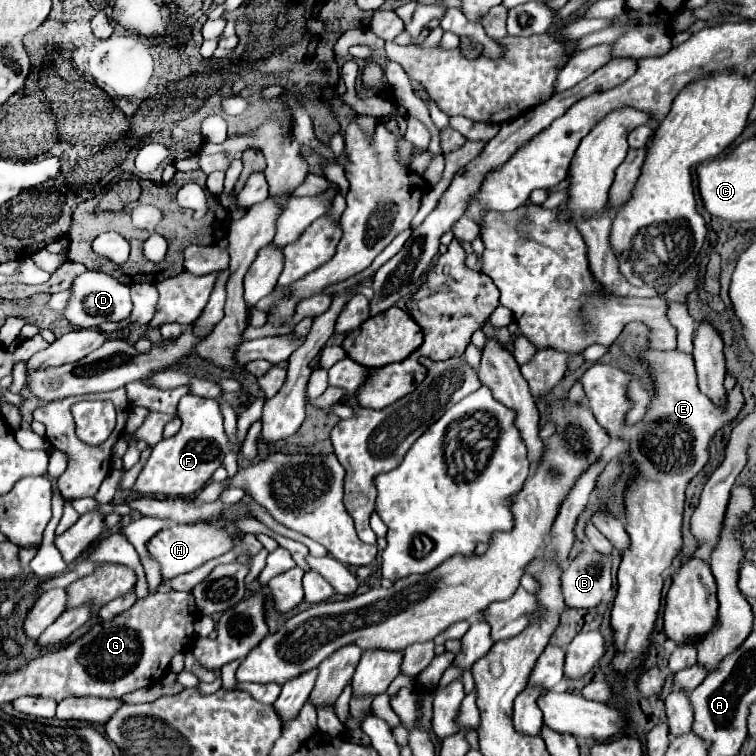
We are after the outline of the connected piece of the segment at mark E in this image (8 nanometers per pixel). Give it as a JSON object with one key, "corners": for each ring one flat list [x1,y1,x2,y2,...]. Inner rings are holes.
{"corners":[[646,350,638,356,638,360,650,366,654,394,644,420,634,426,626,426,626,412,632,408,628,400,628,382,632,376,628,372,596,362,578,378,578,382,584,386,594,418,602,428,606,428,606,432,610,432,610,438,620,438,628,444,628,456,632,458,636,470,634,478,624,490,630,548,622,552,622,562,618,568,618,594,612,608,612,628,618,648,612,668,618,674,640,666,650,646,648,636,660,610,660,592,664,584,662,572,678,558,682,550,682,512,686,486,708,464,708,446,712,436,722,426,730,424,744,408,744,394,738,384,726,394,726,404,722,406,714,404,706,394,700,392,692,354,678,350]]}

